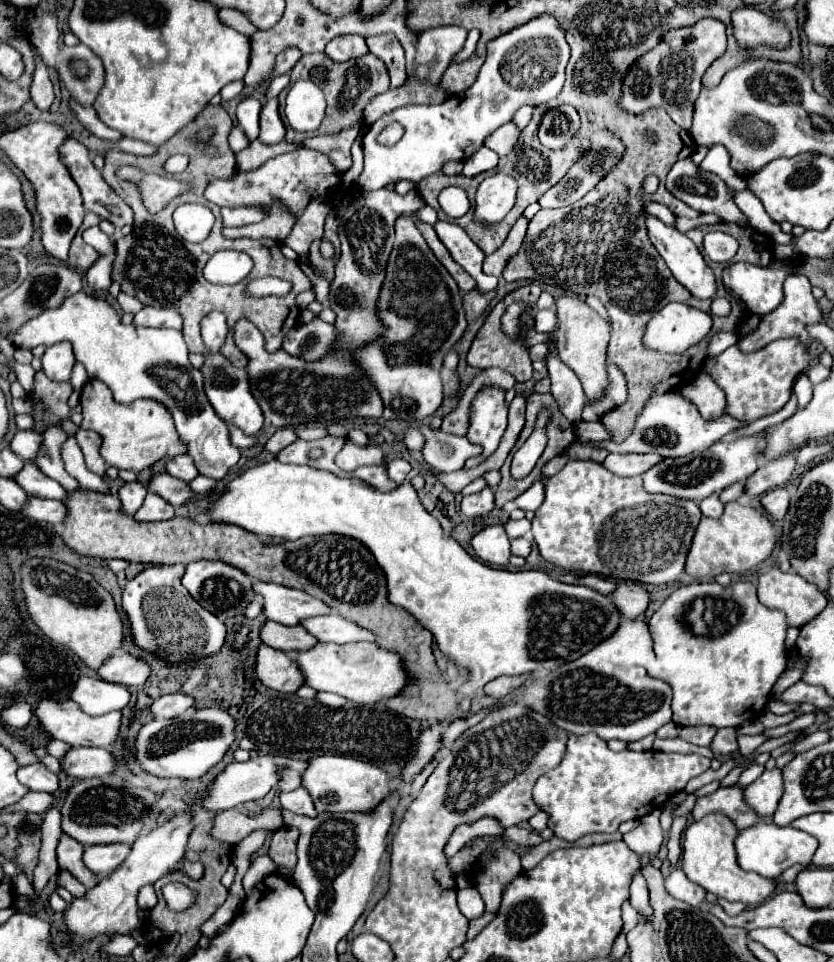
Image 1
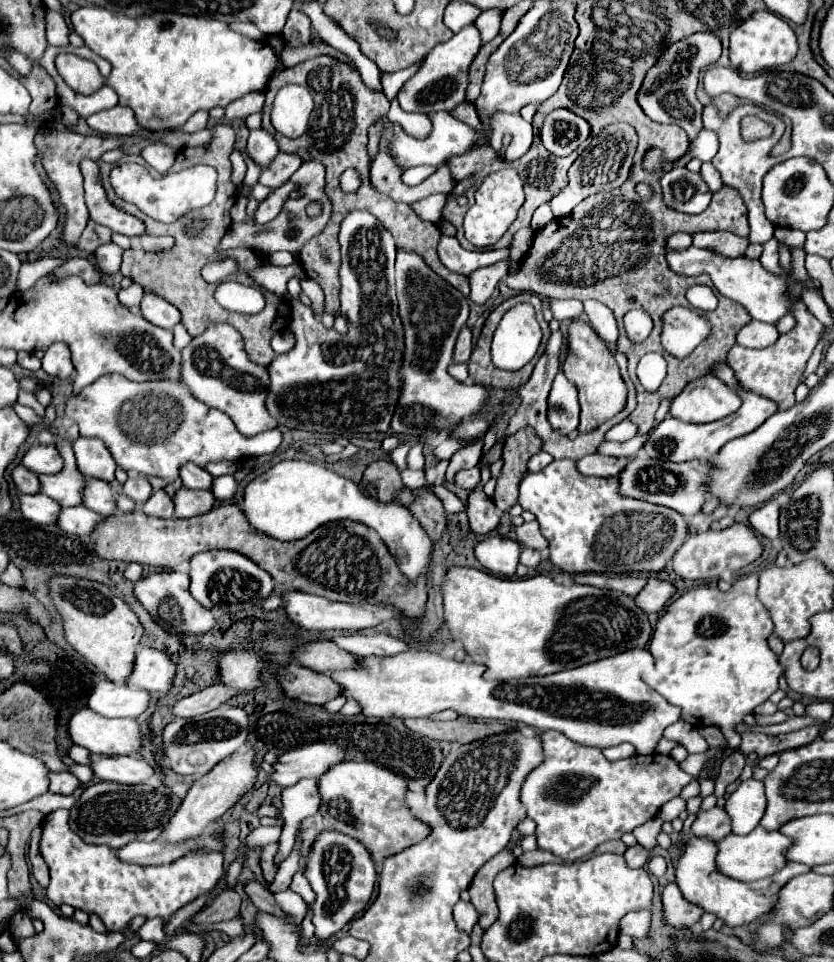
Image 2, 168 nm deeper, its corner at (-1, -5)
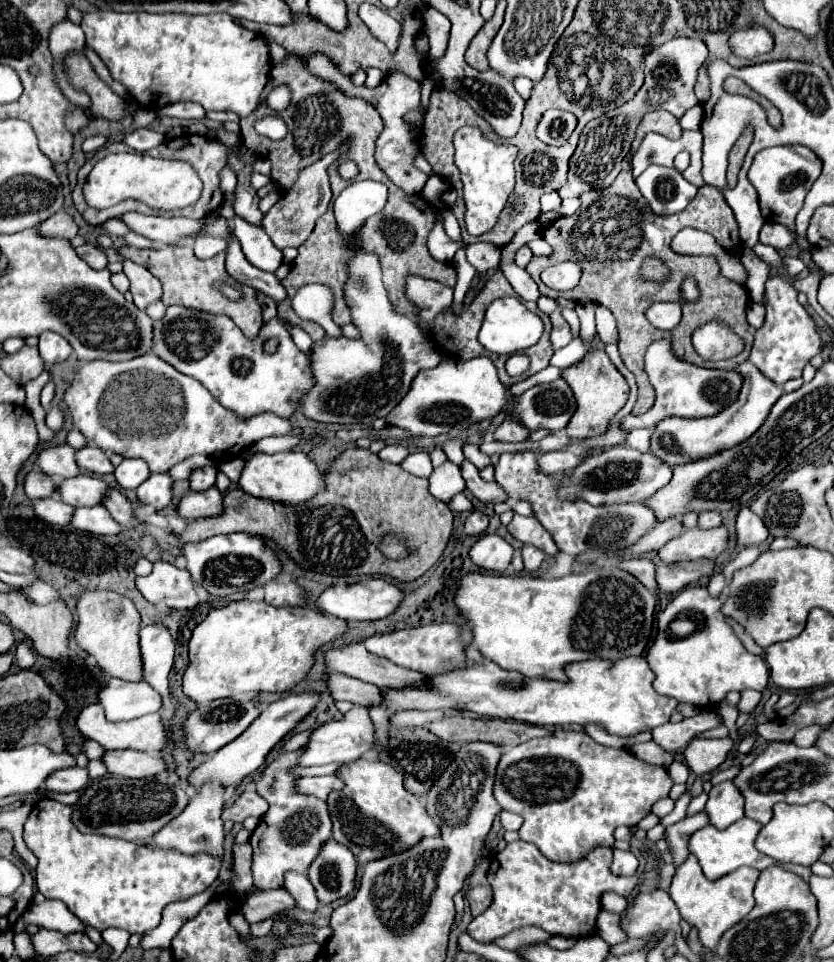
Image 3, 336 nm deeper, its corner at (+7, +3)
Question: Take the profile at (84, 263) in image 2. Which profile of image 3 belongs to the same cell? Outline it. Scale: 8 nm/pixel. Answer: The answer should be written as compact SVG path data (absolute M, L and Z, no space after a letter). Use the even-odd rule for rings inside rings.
M90 243L80 245L80 247L76 249L76 253L78 253L78 257L82 257L82 261L86 261L92 269L104 269L104 267L108 265L104 251L102 251L100 247L90 245Z

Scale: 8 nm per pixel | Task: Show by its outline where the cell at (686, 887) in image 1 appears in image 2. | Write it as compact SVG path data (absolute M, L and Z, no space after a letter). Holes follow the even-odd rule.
M670 883L664 887L662 891L662 911L664 911L664 923L674 927L674 929L690 929L694 927L700 917L702 917L702 909L694 907L692 903L684 901L680 889L676 883Z

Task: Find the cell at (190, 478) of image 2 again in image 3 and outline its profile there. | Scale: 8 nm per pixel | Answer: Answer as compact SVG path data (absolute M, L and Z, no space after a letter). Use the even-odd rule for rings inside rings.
M200 467L200 469L192 469L190 473L190 489L192 491L204 491L208 487L214 485L216 481L216 467Z

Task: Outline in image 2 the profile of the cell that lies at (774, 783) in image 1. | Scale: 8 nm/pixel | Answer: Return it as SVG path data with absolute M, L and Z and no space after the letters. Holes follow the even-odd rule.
M742 781L726 801L724 809L732 821L732 833L748 835L764 815L764 783L762 781Z

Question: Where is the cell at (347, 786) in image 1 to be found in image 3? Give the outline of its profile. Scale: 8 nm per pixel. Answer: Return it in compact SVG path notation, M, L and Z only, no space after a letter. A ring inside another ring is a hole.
M360 757L346 763L336 773L344 781L344 789L332 791L326 799L332 813L334 839L344 843L360 865L386 857L390 853L416 845L422 837L438 837L440 831L428 817L424 805L416 795L404 789L400 773L390 765L374 759Z

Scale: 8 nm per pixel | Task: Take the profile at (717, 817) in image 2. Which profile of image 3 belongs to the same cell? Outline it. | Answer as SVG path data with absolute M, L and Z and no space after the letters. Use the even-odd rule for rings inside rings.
M702 811L702 813L696 813L692 817L684 817L682 821L670 825L666 829L666 835L668 835L668 841L672 845L672 857L674 857L674 865L678 867L684 859L686 859L686 851L688 851L688 841L690 841L690 835L702 827L706 827L710 821L708 821L708 815Z

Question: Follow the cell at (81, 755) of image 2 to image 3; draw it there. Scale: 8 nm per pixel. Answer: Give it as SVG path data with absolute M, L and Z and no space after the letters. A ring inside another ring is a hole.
M84 741L84 745L82 745L82 753L88 757L88 759L100 759L102 755L104 755L104 749L100 747L100 745L96 745L94 741Z

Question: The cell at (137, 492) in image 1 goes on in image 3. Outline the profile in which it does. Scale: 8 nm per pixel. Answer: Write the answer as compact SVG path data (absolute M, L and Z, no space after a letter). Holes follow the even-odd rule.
M124 459L116 467L114 477L122 489L136 489L150 477L150 469L142 459Z

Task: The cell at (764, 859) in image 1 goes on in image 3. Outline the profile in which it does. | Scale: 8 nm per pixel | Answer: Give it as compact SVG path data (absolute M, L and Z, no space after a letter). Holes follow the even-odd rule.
M742 817L740 821L732 823L730 827L722 829L722 831L716 829L716 827L712 827L712 825L706 825L704 829L696 831L696 833L690 837L688 849L690 849L692 855L698 857L700 867L702 867L702 871L704 871L704 875L706 875L708 879L718 879L718 877L722 877L722 875L726 875L726 873L732 873L734 869L744 867L744 865L762 871L762 869L774 865L776 861L774 861L772 857L768 857L768 855L762 855L762 853L754 847L754 841L756 841L756 835L758 835L760 829L762 829L762 825L756 823L756 821L752 821L750 817Z

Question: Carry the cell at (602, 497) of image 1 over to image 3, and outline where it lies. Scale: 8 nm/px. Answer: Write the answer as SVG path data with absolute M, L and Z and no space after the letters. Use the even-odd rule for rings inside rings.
M464 445L464 455L466 459L470 459L478 469L482 469L484 465L492 465L494 471L496 471L496 483L508 493L510 499L514 501L528 501L532 505L532 511L534 511L534 517L544 525L544 529L552 535L554 543L558 545L558 549L562 553L568 553L568 555L582 555L586 551L590 551L590 547L594 549L602 549L602 551L614 551L614 553L620 553L624 549L628 549L630 545L634 545L640 537L644 537L654 525L656 525L656 515L652 513L652 509L648 509L648 505L644 503L622 503L622 505L588 505L586 501L572 501L572 499L560 499L558 497L558 489L564 481L564 475L546 475L540 471L540 467L536 465L536 453L502 453L500 457L496 457L496 461L484 453L478 451L478 445Z

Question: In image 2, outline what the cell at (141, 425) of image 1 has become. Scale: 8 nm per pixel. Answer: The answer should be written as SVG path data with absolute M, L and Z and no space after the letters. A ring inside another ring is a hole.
M110 373L110 375L98 377L94 383L86 385L78 395L72 395L72 397L68 399L68 403L66 403L66 415L80 427L80 435L82 435L82 437L98 437L98 439L102 439L104 445L108 447L108 451L112 453L112 457L116 459L116 463L118 463L124 471L134 471L134 473L140 473L140 475L154 475L154 477L162 477L162 479L166 479L166 481L176 481L178 475L180 475L180 467L186 465L188 461L190 461L190 463L196 463L196 465L200 465L200 467L206 467L206 465L212 463L212 461L244 461L244 459L248 459L248 457L260 457L260 455L274 453L274 451L280 447L280 443L282 443L282 433L280 433L278 429L258 433L258 435L254 435L254 437L250 437L250 439L244 437L244 435L234 427L232 419L226 417L226 413L222 413L222 411L218 411L218 409L212 409L212 407L208 407L206 403L198 401L196 397L192 397L190 389L188 389L182 381L172 381L172 379L140 381L140 383L138 383L138 381L126 379L126 377L118 375L118 373Z

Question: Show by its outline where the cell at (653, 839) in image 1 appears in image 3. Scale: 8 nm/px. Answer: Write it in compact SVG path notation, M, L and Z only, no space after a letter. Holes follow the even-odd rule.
M614 849L614 861L610 865L610 871L614 875L634 875L638 867L638 859L630 851Z

